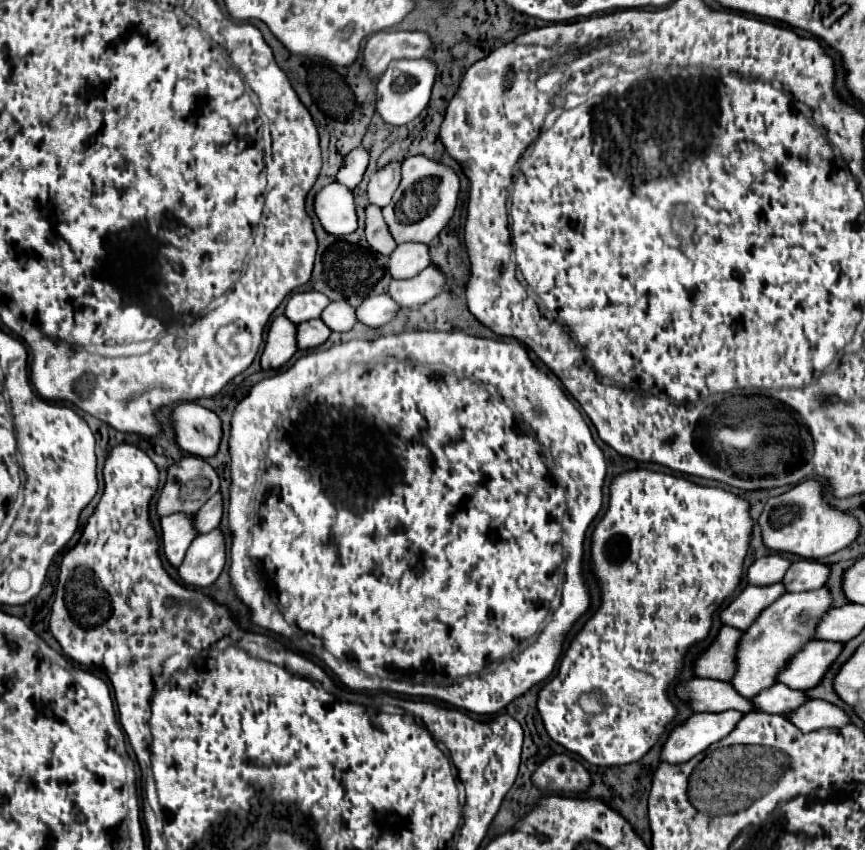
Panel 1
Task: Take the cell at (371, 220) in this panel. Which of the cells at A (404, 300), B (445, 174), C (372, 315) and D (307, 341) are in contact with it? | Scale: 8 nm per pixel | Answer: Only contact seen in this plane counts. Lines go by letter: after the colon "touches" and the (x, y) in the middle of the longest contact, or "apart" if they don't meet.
A: apart
B: touches (387, 227)
C: apart
D: apart

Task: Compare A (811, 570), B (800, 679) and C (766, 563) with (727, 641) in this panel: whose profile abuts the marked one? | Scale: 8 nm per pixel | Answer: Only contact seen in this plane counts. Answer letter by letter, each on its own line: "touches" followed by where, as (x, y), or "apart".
A: apart
B: apart
C: apart

